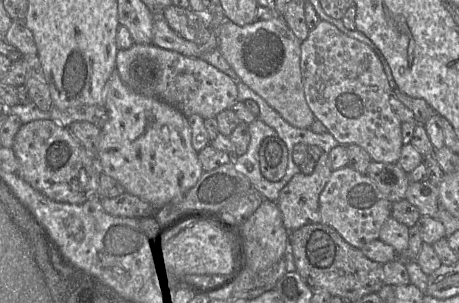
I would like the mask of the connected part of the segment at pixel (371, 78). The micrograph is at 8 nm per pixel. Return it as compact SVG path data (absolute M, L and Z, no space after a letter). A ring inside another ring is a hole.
M320 20L318 25L309 32L308 37L301 43L300 68L304 95L309 108L313 112L315 118L325 125L328 132L339 142L339 144L356 144L362 147L370 155L372 161L382 163L396 163L398 161L403 146L401 127L402 122L399 120L390 106L389 99L391 95L394 94L387 80L387 76L383 70L382 64L375 52L369 46L356 40L355 38L349 37L333 24Z

